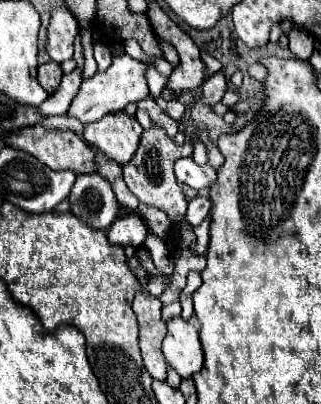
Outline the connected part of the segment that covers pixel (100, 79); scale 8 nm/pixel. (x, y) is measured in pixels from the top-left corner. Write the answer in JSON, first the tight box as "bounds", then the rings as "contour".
{"bounds":[69,54,149,124],"contour":[[[119,54],[119,56],[113,56],[113,62],[107,70],[103,72],[95,72],[91,78],[85,78],[83,84],[81,84],[81,90],[77,92],[77,96],[73,98],[71,102],[71,108],[69,108],[69,116],[75,116],[79,118],[83,124],[89,124],[89,122],[95,122],[95,120],[101,120],[105,114],[109,112],[119,112],[123,110],[127,104],[131,102],[139,102],[143,98],[149,96],[149,88],[147,88],[147,68],[149,64],[147,62],[139,62],[135,58],[131,58],[129,54]]]}

